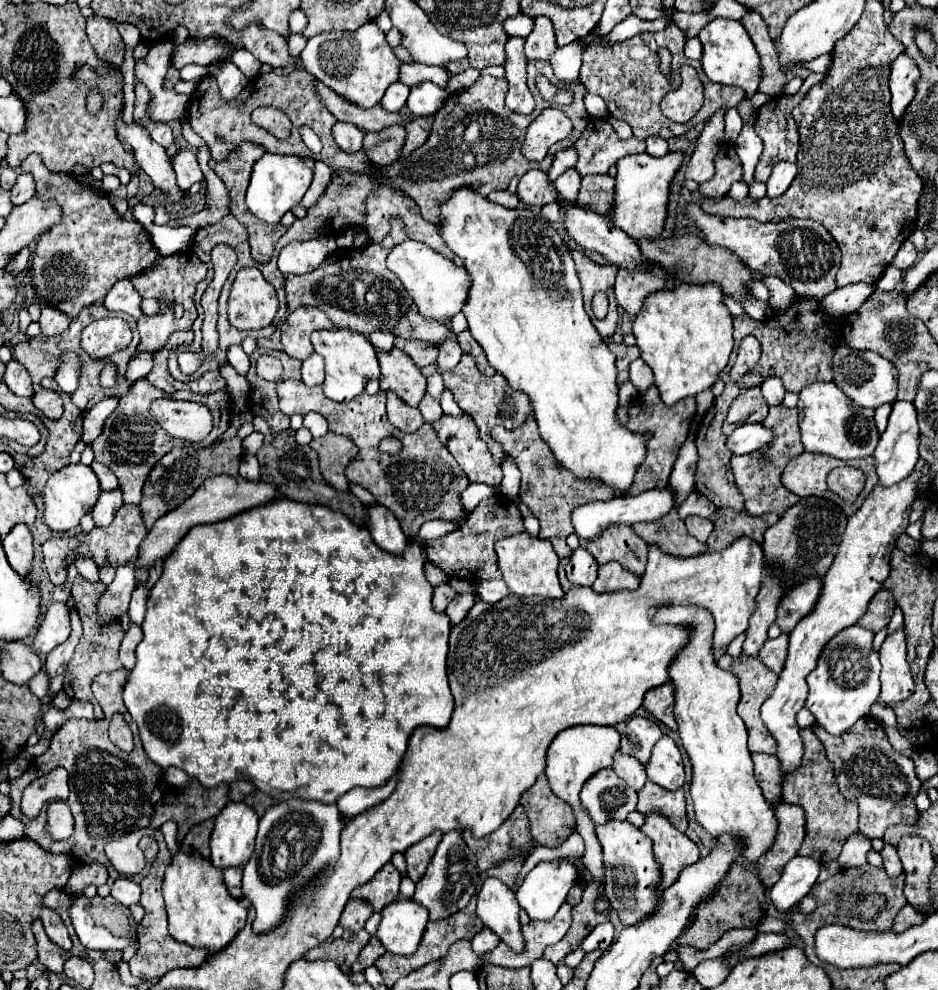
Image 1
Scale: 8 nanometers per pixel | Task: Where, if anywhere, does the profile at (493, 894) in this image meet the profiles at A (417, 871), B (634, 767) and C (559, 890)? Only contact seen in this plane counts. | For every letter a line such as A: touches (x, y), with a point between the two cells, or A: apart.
A: apart
B: apart
C: touches (516, 901)

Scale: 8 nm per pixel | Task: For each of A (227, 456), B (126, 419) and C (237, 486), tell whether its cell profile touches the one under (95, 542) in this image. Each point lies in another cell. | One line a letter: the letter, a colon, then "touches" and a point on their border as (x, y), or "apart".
A: touches (142, 518)
B: touches (130, 504)
C: touches (139, 545)

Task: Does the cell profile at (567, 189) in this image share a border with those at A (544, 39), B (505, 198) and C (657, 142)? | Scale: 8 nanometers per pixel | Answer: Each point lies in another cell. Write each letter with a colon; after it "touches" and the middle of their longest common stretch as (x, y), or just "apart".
A: apart
B: apart
C: apart

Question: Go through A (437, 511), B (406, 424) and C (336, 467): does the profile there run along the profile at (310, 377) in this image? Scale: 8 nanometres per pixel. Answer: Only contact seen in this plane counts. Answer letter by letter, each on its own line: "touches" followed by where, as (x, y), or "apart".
A: touches (309, 385)
B: apart
C: apart

